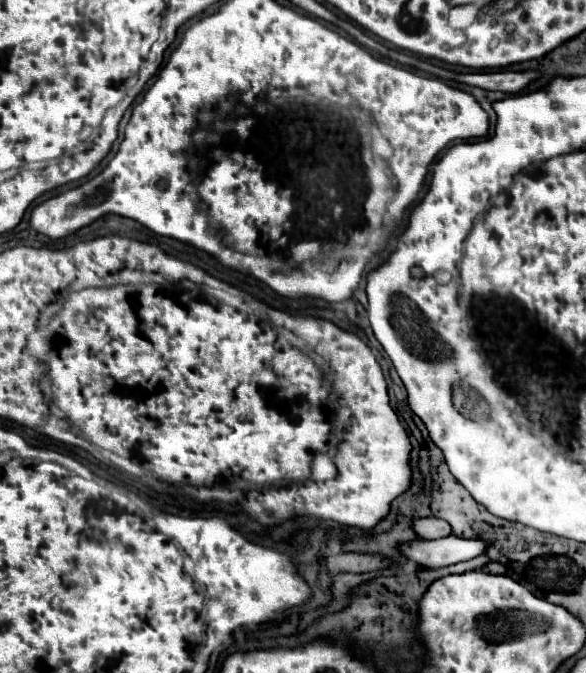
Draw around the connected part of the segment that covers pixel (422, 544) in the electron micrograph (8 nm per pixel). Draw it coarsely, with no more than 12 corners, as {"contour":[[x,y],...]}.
{"contour":[[443,537],[401,545],[429,569],[483,555],[485,539]]}

